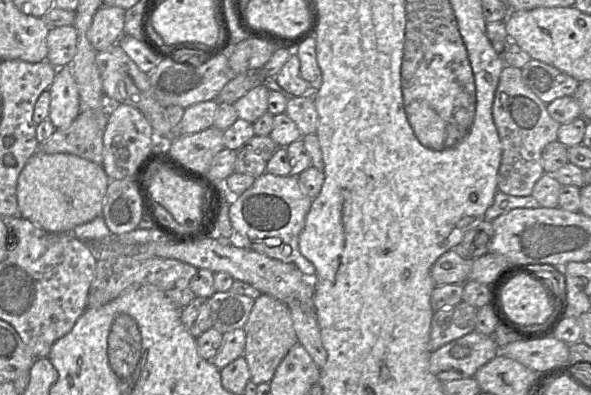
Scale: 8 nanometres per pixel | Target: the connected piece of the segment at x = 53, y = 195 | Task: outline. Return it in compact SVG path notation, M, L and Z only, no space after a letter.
M36 152L17 180L18 215L45 231L71 233L76 226L101 216L109 181L103 166L87 159Z

